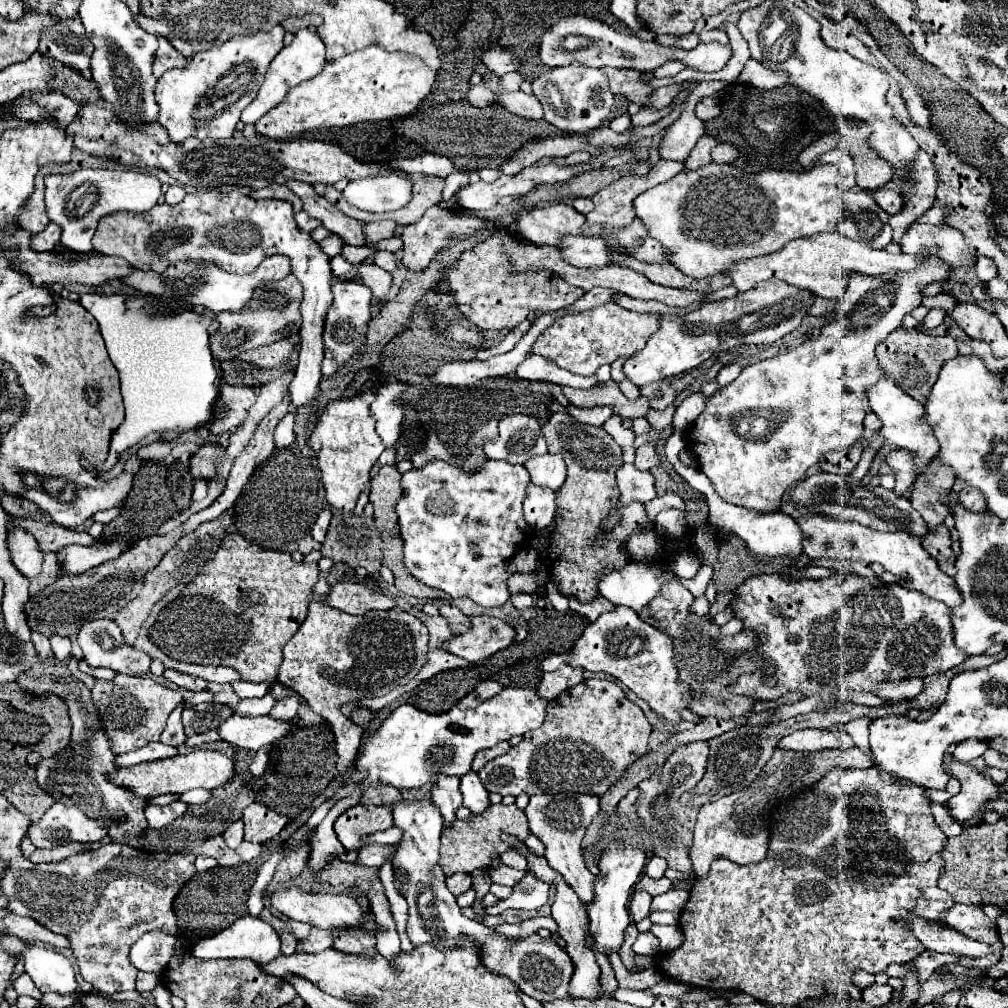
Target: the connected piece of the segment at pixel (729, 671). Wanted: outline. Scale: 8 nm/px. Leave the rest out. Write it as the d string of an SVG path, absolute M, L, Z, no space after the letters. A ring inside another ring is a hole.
M670 580L668 584L662 586L660 594L640 610L640 618L650 622L650 626L672 636L680 680L684 680L690 686L690 690L706 688L706 692L710 692L710 696L706 696L704 702L692 700L690 710L694 714L698 714L700 718L710 716L710 718L718 718L718 720L730 720L730 718L744 716L746 712L750 712L754 700L746 700L744 696L728 694L726 688L742 672L750 672L750 668L758 668L756 660L746 660L746 658L740 658L738 654L734 654L740 650L754 648L758 644L756 636L752 632L742 632L738 636L718 638L718 626L712 622L712 618L708 614L706 616L692 614L690 604L692 604L692 594L678 580Z

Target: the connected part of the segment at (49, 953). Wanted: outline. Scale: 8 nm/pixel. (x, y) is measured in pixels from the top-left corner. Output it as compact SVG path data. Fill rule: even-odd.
M28 946L22 952L24 968L40 992L78 996L80 988L70 960L44 946Z

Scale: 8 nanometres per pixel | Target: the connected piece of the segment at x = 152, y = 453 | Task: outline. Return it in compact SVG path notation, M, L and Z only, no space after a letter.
M152 442L152 444L142 446L136 454L138 454L138 458L160 458L160 460L164 460L170 454L170 450L172 450L172 444L168 444L168 442Z

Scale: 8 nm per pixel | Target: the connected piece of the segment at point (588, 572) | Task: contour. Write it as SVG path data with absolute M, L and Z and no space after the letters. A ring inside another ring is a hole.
M564 410L552 412L548 422L542 424L542 436L548 444L548 452L562 454L568 466L568 478L558 490L558 514L556 530L548 538L540 538L540 546L548 552L546 564L550 574L560 582L560 588L566 596L574 594L582 604L592 602L596 594L596 584L604 574L610 574L614 568L622 568L628 562L626 538L636 532L644 522L644 504L618 506L618 486L616 470L622 466L622 448L614 438L598 426L588 426L574 420ZM610 510L622 512L622 522L614 528L612 538L602 544L592 544L590 540L600 532L602 518Z

